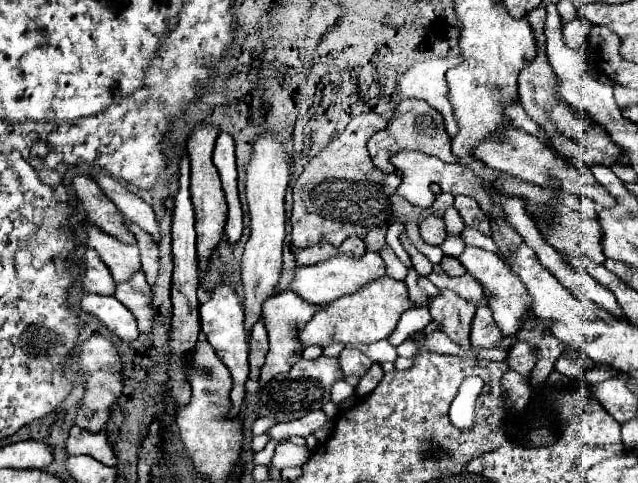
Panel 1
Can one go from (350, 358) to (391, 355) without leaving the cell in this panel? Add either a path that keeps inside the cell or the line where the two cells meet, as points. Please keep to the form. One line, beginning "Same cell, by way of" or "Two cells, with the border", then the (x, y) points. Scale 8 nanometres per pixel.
Two cells, with the border (354, 346), (357, 350), (363, 352), (363, 354), (366, 354), (374, 363)

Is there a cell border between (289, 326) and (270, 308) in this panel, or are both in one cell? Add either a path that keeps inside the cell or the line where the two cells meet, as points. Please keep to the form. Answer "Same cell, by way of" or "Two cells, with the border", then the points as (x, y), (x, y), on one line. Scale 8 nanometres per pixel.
Same cell, by way of (276, 322)

